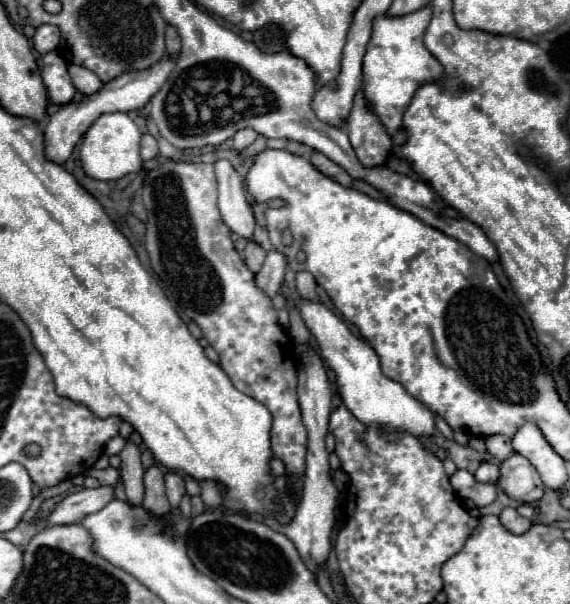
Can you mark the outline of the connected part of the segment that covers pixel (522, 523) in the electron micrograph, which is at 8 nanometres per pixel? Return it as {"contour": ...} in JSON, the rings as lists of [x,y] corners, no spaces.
{"contour":[[[505,507],[505,509],[501,511],[499,519],[501,519],[503,527],[505,527],[507,531],[511,531],[511,533],[525,533],[525,531],[531,527],[531,521],[525,519],[525,517],[521,517],[513,507]]]}

